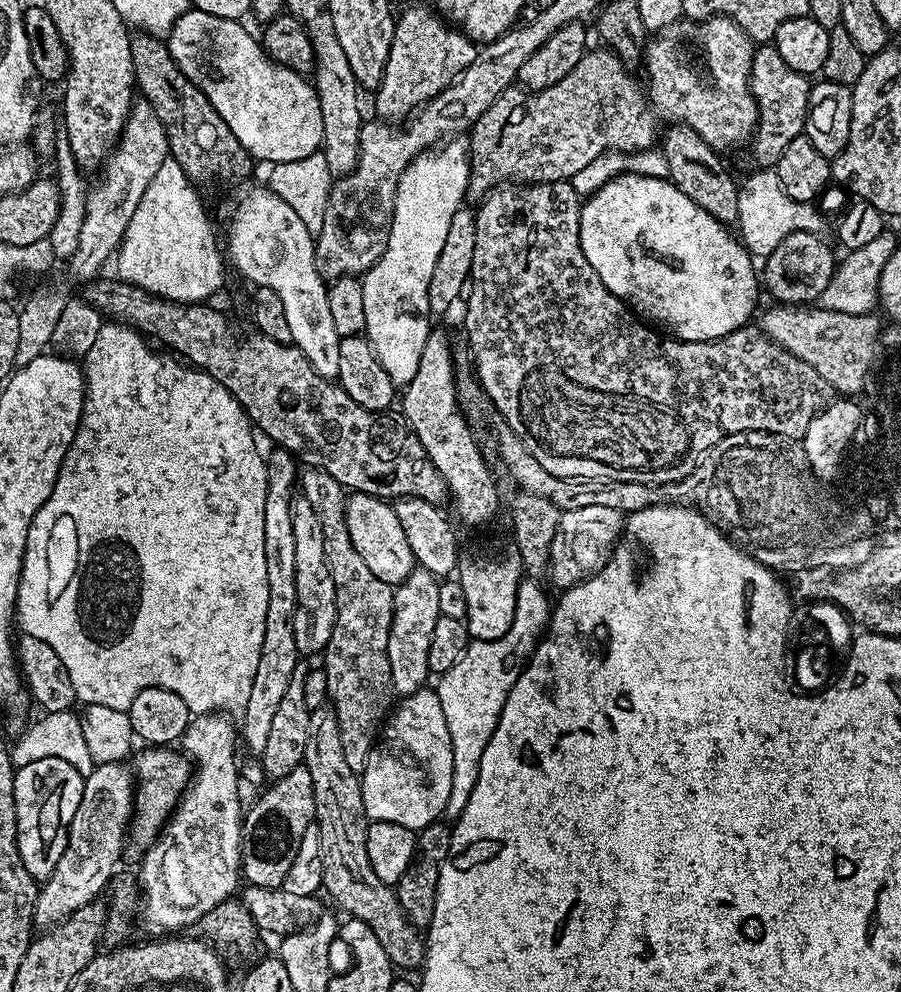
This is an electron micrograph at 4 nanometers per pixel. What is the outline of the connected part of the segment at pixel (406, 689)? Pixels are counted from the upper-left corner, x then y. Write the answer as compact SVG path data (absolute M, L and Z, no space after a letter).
M419 566L400 584L395 585L392 594L392 629L388 639L390 678L392 691L397 697L410 696L429 683L430 638L434 625L441 616L438 610L440 580L434 574Z

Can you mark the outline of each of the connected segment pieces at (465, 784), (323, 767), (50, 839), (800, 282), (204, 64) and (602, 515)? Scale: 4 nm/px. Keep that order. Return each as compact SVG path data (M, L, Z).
M524 578L517 588L514 620L505 636L496 641L472 640L456 665L439 677L440 685L436 684L434 689L442 702L446 726L450 730L450 746L454 750L454 778L450 786L450 798L446 802L445 817L460 816L466 802L470 802L482 762L482 750L486 750L494 734L494 726L498 726L502 706L506 706L506 698L514 682L518 682L549 624L550 600L548 604L543 586L535 579Z
M325 704L311 711L309 716L310 730L302 767L310 770L310 778L314 782L314 822L322 838L323 891L329 892L333 902L345 908L351 919L366 922L366 926L374 930L392 965L397 969L419 969L424 962L425 937L402 910L395 887L382 882L382 878L374 874L370 854L366 854L366 834L370 821L366 806L362 806L360 776L350 770L346 763L346 750L338 730L338 714L331 705Z
M57 756L38 758L38 762L16 768L14 806L18 850L26 870L30 870L38 882L48 879L54 866L58 866L58 858L62 858L62 850L66 850L68 827L74 818L74 810L78 810L82 802L83 789L84 777L74 770L74 766L70 766L70 762L62 762L62 758Z
M796 231L792 234L788 234L780 244L778 248L774 249L774 252L765 257L765 268L762 268L762 284L765 291L770 292L771 296L776 299L777 303L786 306L808 306L816 301L819 301L822 291L826 290L826 286L829 285L830 278L835 272L836 265L838 263L837 257L834 258L834 254L831 248L819 242L821 239L819 235L812 234L808 231Z
M189 7L168 33L166 43L173 62L182 70L182 74L186 74L186 78L190 78L190 82L194 82L194 86L206 94L210 106L214 106L222 122L230 126L234 138L238 138L238 142L242 142L244 149L257 161L265 160L266 165L273 166L297 162L321 151L324 143L322 109L315 87L294 70L273 62L264 51L263 43L257 37L255 40L244 26L239 20L218 18Z
M582 504L579 508L567 509L558 522L558 530L554 534L554 542L548 559L547 575L552 576L560 590L581 584L589 576L593 576L613 554L624 531L625 513L614 510L610 506L594 506Z

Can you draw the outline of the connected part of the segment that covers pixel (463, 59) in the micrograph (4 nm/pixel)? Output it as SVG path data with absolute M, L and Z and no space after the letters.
M431 7L408 8L396 16L394 42L379 88L375 89L375 115L385 122L404 122L421 106L442 94L474 62L478 48Z

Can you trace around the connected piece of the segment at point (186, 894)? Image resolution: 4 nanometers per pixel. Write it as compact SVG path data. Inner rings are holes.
M209 714L207 716L195 717L189 723L188 729L184 731L182 737L182 751L189 761L194 765L191 780L188 781L170 819L160 831L160 835L147 850L143 853L144 861L140 864L140 888L142 893L142 908L144 904L144 920L148 924L153 924L156 928L188 928L199 925L200 919L210 910L214 910L224 900L233 895L236 883L242 880L240 871L240 833L242 831L242 772L236 769L236 738L238 742L238 728L231 724L229 717L224 714Z

